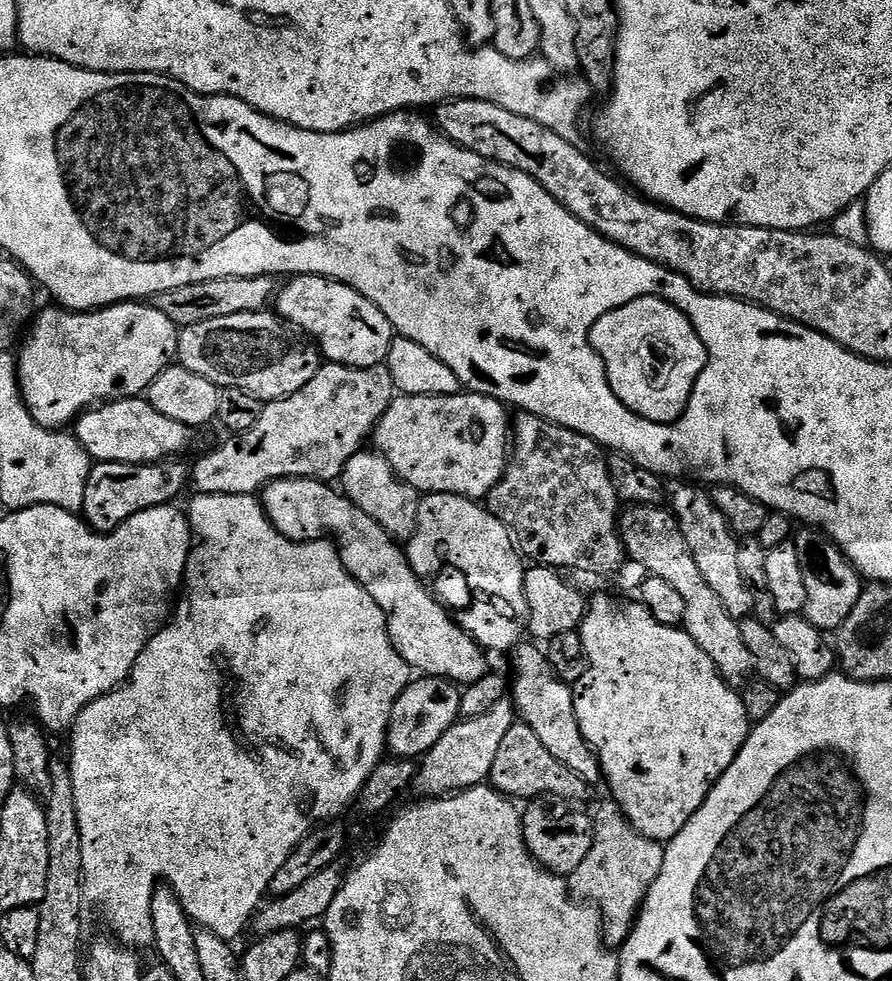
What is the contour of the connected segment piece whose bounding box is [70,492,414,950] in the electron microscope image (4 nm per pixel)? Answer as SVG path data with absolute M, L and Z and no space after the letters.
M196 494L193 495L192 505L186 508L188 524L192 528L192 535L195 543L192 546L192 553L188 555L188 565L184 571L186 589L188 593L184 596L184 601L180 604L180 609L175 609L174 619L167 626L160 629L152 640L142 650L138 662L133 666L128 679L120 687L112 692L107 692L105 696L100 696L94 702L90 702L78 714L75 724L70 729L72 736L72 758L70 757L71 772L74 784L74 800L77 802L78 830L81 831L82 840L82 870L83 885L86 889L86 896L89 901L97 900L104 907L104 912L108 915L108 922L113 932L121 943L131 948L140 950L140 947L153 945L154 924L153 915L150 911L150 902L153 900L153 890L158 886L159 876L165 876L167 883L176 891L180 901L184 904L184 909L188 911L189 917L197 925L207 927L214 934L228 938L236 928L236 896L252 896L256 892L256 884L263 885L270 878L274 878L274 873L278 871L278 866L290 858L293 848L300 845L309 831L308 824L308 803L312 800L312 812L317 816L317 821L328 822L343 810L347 804L351 805L359 796L362 786L370 778L370 774L376 769L376 765L386 756L386 745L388 743L388 723L392 717L392 707L397 698L402 694L404 687L413 679L413 669L398 654L398 650L392 644L392 639L388 633L388 619L384 611L370 598L357 580L342 566L340 552L336 549L335 543L331 539L323 540L291 540L286 538L275 526L268 521L268 515L264 513L263 503L255 495L243 496L242 494Z

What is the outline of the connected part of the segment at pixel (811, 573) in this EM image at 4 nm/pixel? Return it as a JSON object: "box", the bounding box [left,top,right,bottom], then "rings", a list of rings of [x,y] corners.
{"box":[795,530,862,634],"rings":[[[804,530],[795,537],[798,562],[802,566],[802,578],[806,578],[806,606],[803,616],[825,634],[835,633],[850,618],[850,610],[858,606],[862,591],[862,577],[844,556],[836,541],[820,530]]]}

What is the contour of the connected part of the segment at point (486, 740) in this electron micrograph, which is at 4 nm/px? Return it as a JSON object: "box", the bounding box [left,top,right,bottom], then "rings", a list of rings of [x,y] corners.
{"box":[414,698,518,798],"rings":[[[505,698],[498,702],[498,706],[493,706],[490,711],[478,718],[461,719],[452,724],[450,730],[446,730],[446,734],[442,734],[442,738],[438,738],[438,742],[434,742],[432,749],[425,752],[419,761],[414,781],[415,791],[420,791],[419,795],[424,798],[439,798],[464,792],[468,788],[477,788],[479,784],[485,783],[492,775],[494,758],[498,758],[498,750],[502,750],[502,742],[506,739],[506,733],[510,731],[510,726],[516,723],[518,723],[516,706],[511,699]]]}

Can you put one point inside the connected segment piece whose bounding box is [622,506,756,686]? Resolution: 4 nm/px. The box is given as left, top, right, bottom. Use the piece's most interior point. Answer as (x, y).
(655, 540)

